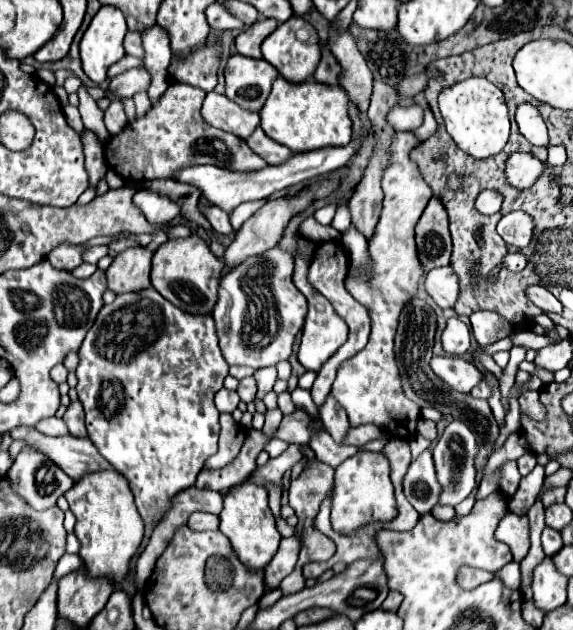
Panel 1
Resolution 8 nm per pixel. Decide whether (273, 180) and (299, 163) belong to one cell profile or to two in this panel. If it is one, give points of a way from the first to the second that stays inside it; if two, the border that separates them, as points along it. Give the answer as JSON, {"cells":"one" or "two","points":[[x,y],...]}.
{"cells":"one","points":[[285,172]]}

